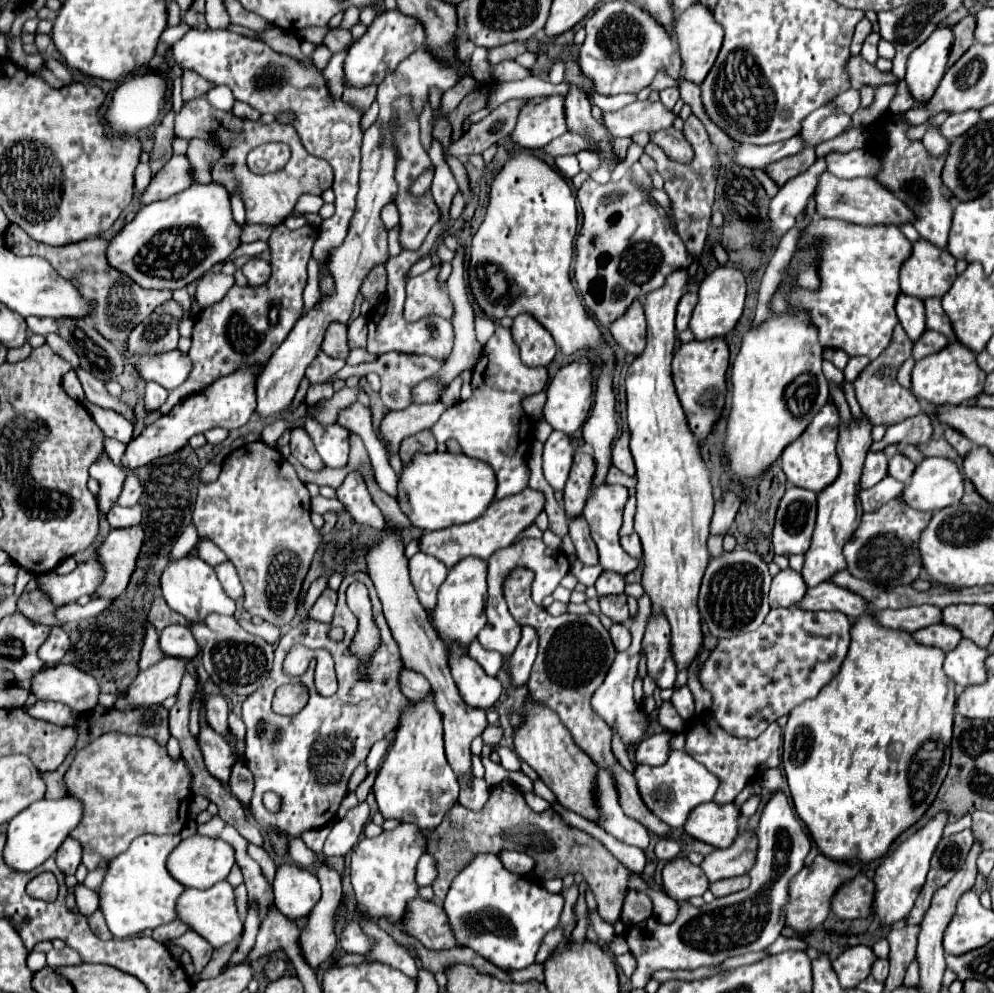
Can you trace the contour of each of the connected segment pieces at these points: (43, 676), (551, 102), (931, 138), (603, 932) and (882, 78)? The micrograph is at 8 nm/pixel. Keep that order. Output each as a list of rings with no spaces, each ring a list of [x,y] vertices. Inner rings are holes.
[[[56,664],[42,668],[32,676],[32,688],[38,700],[68,704],[76,712],[88,712],[98,704],[98,682],[76,666]]]
[[[556,94],[528,100],[528,104],[520,110],[512,140],[522,148],[534,150],[546,146],[566,132],[568,126],[564,120],[564,98]]]
[[[938,126],[928,128],[928,132],[924,136],[924,142],[926,142],[926,146],[928,146],[928,150],[933,157],[939,157],[948,149],[948,141],[938,134]]]
[[[592,912],[590,914],[590,918],[592,918],[592,924],[594,924],[594,930],[596,930],[596,934],[600,936],[600,940],[602,940],[602,944],[606,942],[610,942],[612,938],[616,938],[616,932],[614,932],[614,926],[610,926],[610,924],[604,924],[604,920],[600,918],[600,914],[598,912]]]
[[[852,56],[848,66],[846,66],[846,70],[850,74],[852,88],[856,88],[856,90],[860,90],[860,86],[878,88],[882,84],[898,84],[898,78],[892,72],[890,74],[880,72],[876,66],[864,62],[862,56]]]

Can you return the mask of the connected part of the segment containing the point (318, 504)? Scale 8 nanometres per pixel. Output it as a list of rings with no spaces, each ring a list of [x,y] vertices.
[[[316,496],[316,498],[312,498],[312,512],[318,512],[318,514],[326,514],[326,512],[342,514],[344,506],[336,498],[330,500],[330,498],[324,498],[324,496]]]

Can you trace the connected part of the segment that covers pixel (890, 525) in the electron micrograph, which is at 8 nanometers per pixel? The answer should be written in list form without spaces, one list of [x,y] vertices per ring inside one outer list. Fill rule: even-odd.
[[[898,494],[892,502],[886,502],[880,510],[864,514],[860,526],[844,546],[848,572],[856,578],[868,580],[876,586],[904,586],[912,584],[922,574],[918,538],[928,526],[932,512],[912,510]]]

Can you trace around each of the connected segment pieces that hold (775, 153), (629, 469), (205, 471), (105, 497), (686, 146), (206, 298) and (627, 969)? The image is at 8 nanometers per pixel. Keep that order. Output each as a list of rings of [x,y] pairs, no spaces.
[[[798,136],[786,142],[770,144],[770,146],[752,146],[752,144],[740,144],[736,164],[746,168],[764,168],[774,160],[782,160],[784,156],[796,154],[804,148],[804,142],[800,142]]]
[[[622,432],[620,438],[614,444],[612,464],[616,468],[620,468],[624,474],[634,476],[634,460],[632,460],[632,454],[630,454],[630,448],[628,448],[628,440],[630,440],[630,434],[628,432]]]
[[[208,462],[208,464],[200,470],[200,480],[202,480],[202,482],[214,482],[214,480],[218,478],[218,474],[220,474],[220,464]]]
[[[106,452],[100,454],[100,458],[90,466],[88,472],[90,472],[90,478],[98,480],[98,484],[100,484],[98,510],[106,516],[108,510],[116,504],[116,498],[120,496],[120,490],[124,486],[128,472],[120,470],[120,466],[116,466]]]
[[[668,128],[668,130],[660,130],[660,132],[652,132],[650,140],[656,142],[658,146],[662,146],[662,150],[676,162],[692,162],[692,146],[690,142],[684,138],[684,132],[676,130],[676,128]]]
[[[206,274],[204,278],[198,280],[198,290],[196,290],[196,298],[198,304],[202,308],[212,306],[216,302],[220,302],[224,298],[224,294],[234,286],[234,278],[226,278],[226,280],[218,280],[212,278],[212,274]]]
[[[632,954],[618,956],[618,958],[616,958],[616,962],[618,962],[618,966],[624,970],[624,974],[626,974],[626,976],[632,976],[632,972],[636,970],[636,960],[632,958]]]

